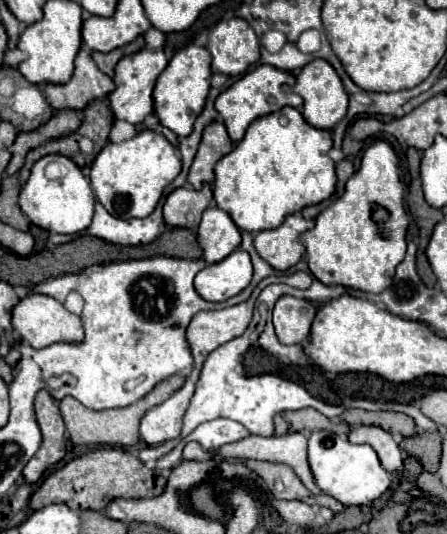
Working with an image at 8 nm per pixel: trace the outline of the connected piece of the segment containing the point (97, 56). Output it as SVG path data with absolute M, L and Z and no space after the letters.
M138 37L136 41L132 41L132 43L128 43L128 45L120 47L120 49L114 49L114 51L110 51L110 53L98 53L98 51L96 51L96 53L92 53L92 59L96 61L96 65L98 65L98 69L100 69L102 73L106 73L108 77L112 77L116 63L118 63L122 57L140 51L142 47L144 47L144 39Z

